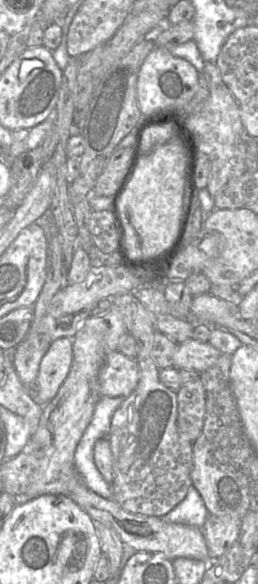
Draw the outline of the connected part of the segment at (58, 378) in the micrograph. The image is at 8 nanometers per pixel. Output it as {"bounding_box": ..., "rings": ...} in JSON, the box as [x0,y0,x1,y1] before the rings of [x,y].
{"bounding_box":[34,337,73,406],"rings":[[[63,337],[52,342],[41,360],[34,400],[41,406],[50,402],[67,379],[73,362],[73,339]]]}

